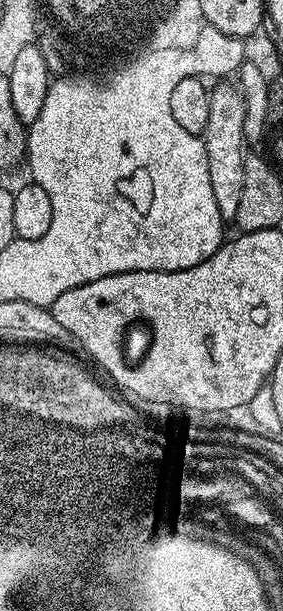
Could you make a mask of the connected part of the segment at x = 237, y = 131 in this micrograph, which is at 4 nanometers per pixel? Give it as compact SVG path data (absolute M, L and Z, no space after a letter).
M231 84L231 86L219 86L212 89L209 121L201 139L206 146L209 182L212 185L213 198L216 199L217 210L220 211L225 222L234 221L244 186L244 162L247 157L243 134L245 114L246 104L236 85Z

